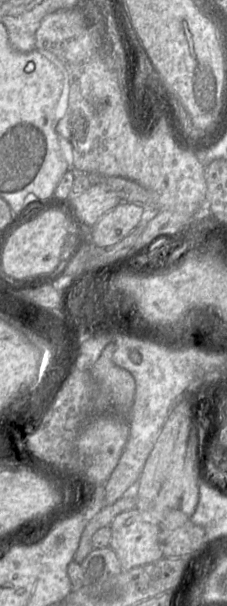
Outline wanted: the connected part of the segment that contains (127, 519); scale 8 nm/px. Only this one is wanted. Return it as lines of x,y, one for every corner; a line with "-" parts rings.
139,510
118,514
111,525
112,548
123,571
153,563
163,557
159,546
159,526

